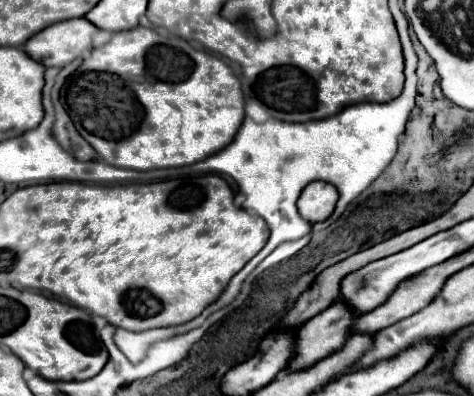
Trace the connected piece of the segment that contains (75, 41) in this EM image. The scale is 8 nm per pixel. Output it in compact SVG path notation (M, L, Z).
M86 18L56 22L36 32L24 44L24 52L46 68L62 68L76 60L84 50L92 48L94 34L96 26L92 26Z

